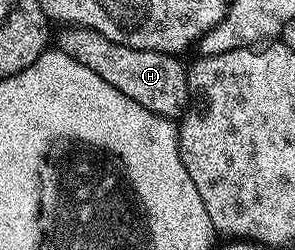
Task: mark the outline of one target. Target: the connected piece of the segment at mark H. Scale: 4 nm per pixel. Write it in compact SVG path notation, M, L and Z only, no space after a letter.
M68 26L63 31L58 44L59 51L70 54L74 62L82 62L86 70L94 70L98 78L110 82L110 86L114 86L128 98L134 98L138 106L146 106L147 112L169 118L183 117L188 106L188 68L180 65L175 55L138 50L125 44L110 42L106 34L98 34L98 30L90 27Z

